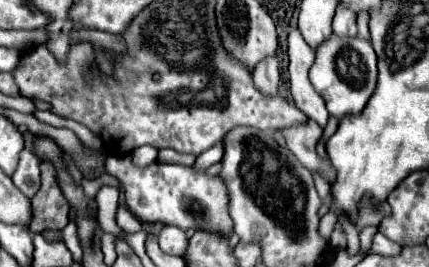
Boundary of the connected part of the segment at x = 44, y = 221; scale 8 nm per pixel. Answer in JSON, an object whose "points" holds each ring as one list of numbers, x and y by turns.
{"points":[[40,163,42,169,42,185,40,191,32,197,34,219,30,223,30,231,46,231,46,229,64,229,68,223,70,205,66,203,58,181,56,171,50,163]]}

